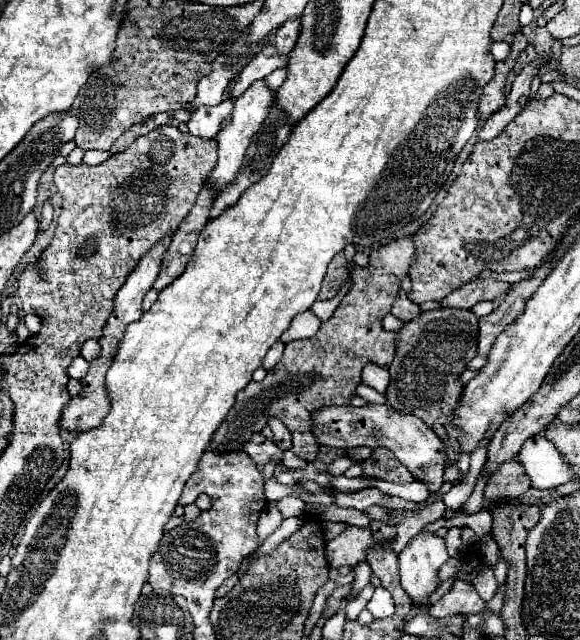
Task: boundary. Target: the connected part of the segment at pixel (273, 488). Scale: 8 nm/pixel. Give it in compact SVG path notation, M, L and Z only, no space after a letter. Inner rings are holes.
M271 477L271 479L265 481L265 497L269 501L275 501L275 499L281 499L281 497L287 497L287 495L293 495L293 489L281 485L275 477Z

